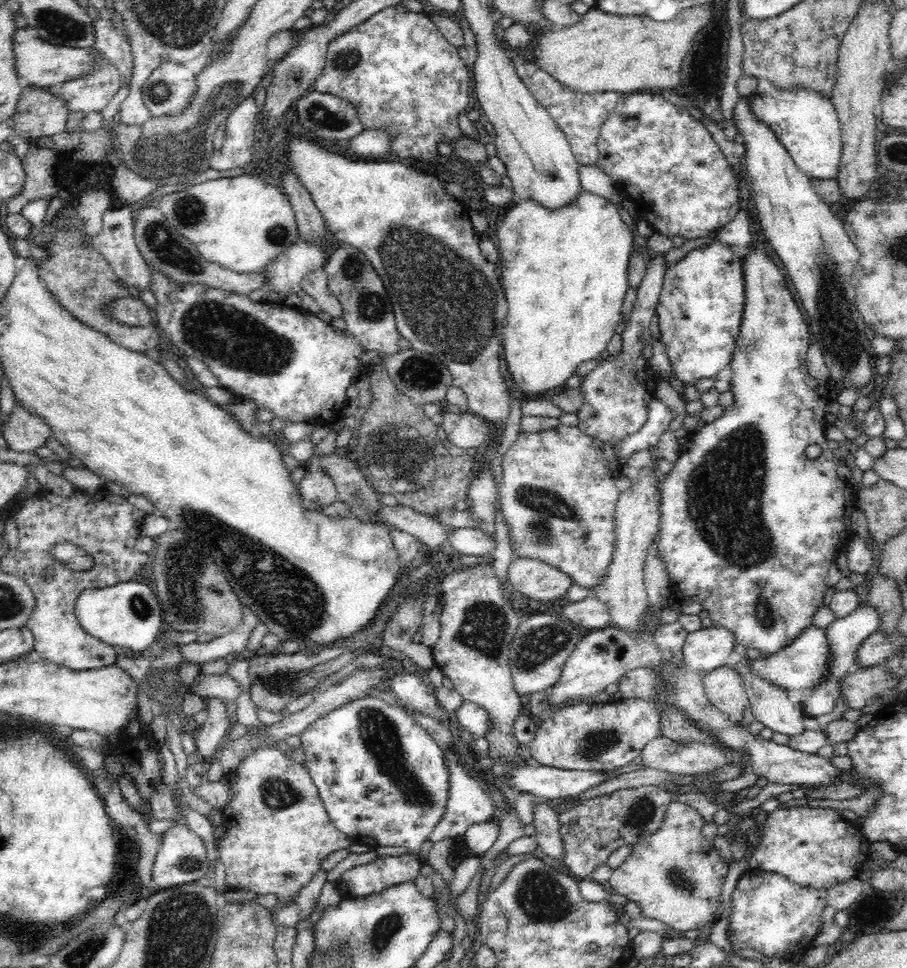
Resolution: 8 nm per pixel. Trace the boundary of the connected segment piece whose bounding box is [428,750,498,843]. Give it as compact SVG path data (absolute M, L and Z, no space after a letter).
M445 750L444 759L446 759L446 765L448 765L449 795L442 818L437 822L430 836L428 836L428 840L432 840L434 843L446 838L455 838L458 835L464 834L469 826L489 820L496 820L498 816L497 808L492 803L492 799L488 797L482 785L466 771L461 758L455 752Z

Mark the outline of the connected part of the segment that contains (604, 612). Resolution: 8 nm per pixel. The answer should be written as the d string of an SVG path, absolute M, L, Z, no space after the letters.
M586 596L582 600L562 606L560 619L586 631L611 626L608 607L594 596Z

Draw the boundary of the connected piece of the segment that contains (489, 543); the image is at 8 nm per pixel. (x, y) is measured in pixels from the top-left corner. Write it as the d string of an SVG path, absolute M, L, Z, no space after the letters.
M453 528L448 535L447 552L449 555L471 554L482 556L493 554L496 549L495 536L489 536L475 528Z

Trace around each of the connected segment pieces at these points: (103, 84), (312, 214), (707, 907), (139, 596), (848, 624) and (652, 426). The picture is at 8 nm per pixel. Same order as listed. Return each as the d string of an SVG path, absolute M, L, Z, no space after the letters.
M95 46L88 48L91 54L95 54L95 67L91 73L76 77L75 79L68 80L68 82L61 83L56 86L55 97L64 100L67 104L68 112L100 112L108 106L108 102L122 87L122 77L120 71L108 59L104 53L101 53Z
M282 173L282 191L288 196L299 228L299 240L322 242L326 236L326 223L294 173Z
M673 800L664 815L664 822L656 832L632 845L632 852L618 868L612 871L606 882L610 894L617 893L635 902L641 908L641 915L664 922L679 932L703 927L712 921L712 914L720 904L720 896L730 863L724 863L714 847L713 841L702 835L705 821L692 806Z
M130 580L104 588L87 588L75 600L76 619L86 635L112 647L126 647L141 653L165 628L162 607L155 592L144 582Z
M869 602L845 618L836 619L826 628L826 639L832 653L832 664L826 681L842 679L854 671L856 652L860 644L880 628L884 614L878 613Z
M653 402L649 406L648 420L636 434L628 436L622 442L613 447L616 458L626 463L626 460L640 450L646 450L654 446L660 440L660 437L670 426L670 422L675 420L672 410L661 403Z

